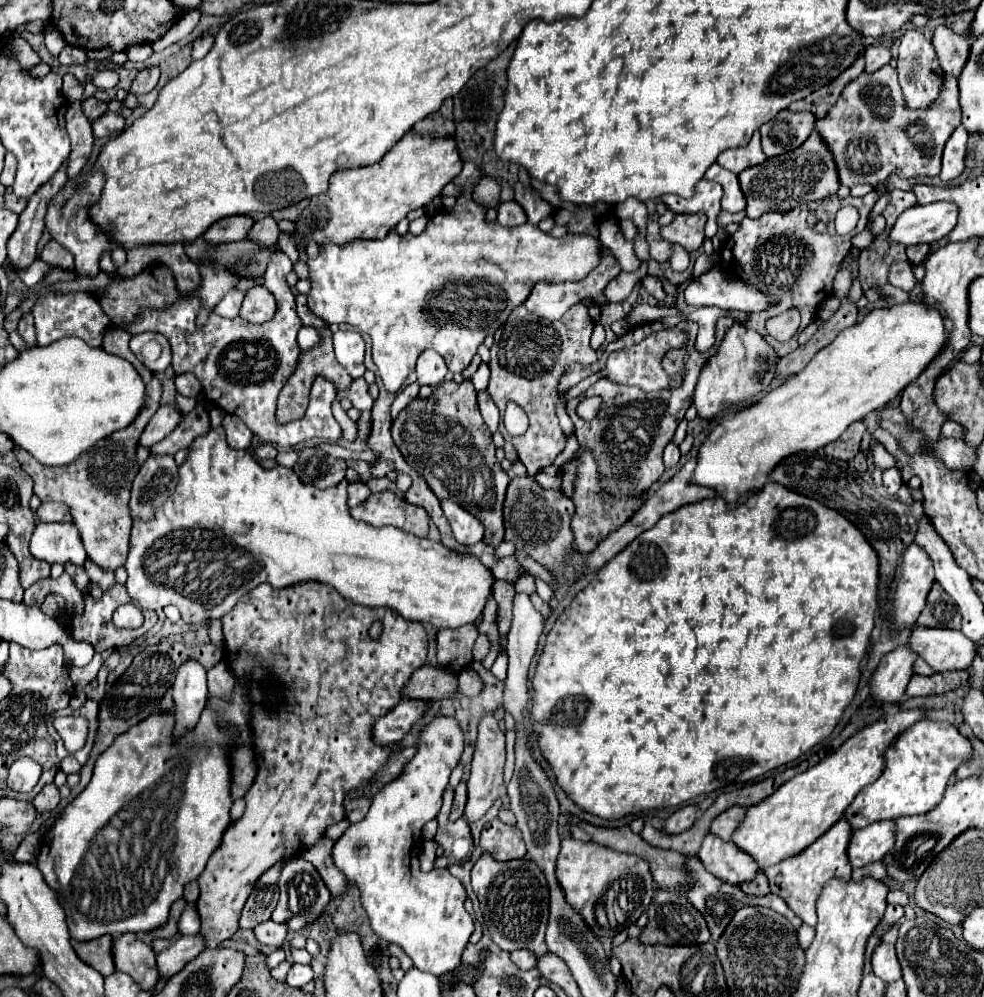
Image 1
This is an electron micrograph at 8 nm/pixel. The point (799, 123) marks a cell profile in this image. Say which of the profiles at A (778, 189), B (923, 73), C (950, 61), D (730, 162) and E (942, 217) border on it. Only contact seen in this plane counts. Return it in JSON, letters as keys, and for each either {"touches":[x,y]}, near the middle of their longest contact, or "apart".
{"A":{"touches":[794,148]},"B":"apart","C":"apart","D":{"touches":[761,144]},"E":"apart"}

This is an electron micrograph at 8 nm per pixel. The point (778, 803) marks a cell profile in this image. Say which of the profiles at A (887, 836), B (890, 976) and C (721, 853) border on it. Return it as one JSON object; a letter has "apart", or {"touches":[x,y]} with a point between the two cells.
{"A":"apart","B":"apart","C":{"touches":[747,853]}}

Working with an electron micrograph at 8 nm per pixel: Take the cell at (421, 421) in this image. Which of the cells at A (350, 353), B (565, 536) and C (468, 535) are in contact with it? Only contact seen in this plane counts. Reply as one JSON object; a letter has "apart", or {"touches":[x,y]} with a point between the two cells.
{"A":"apart","B":{"touches":[502,510]},"C":{"touches":[468,512]}}

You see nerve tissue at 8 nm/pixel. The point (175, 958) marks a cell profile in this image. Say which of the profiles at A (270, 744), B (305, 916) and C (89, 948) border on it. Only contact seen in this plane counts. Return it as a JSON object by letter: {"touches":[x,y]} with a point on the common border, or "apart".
{"A":{"touches":[204,938]},"B":"apart","C":"apart"}

